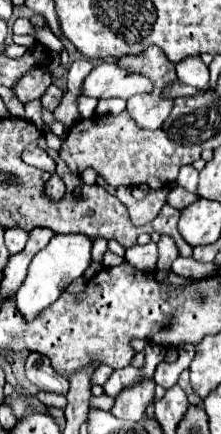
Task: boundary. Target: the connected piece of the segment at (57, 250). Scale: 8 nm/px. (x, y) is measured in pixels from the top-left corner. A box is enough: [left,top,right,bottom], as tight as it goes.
[16,235,92,319]

